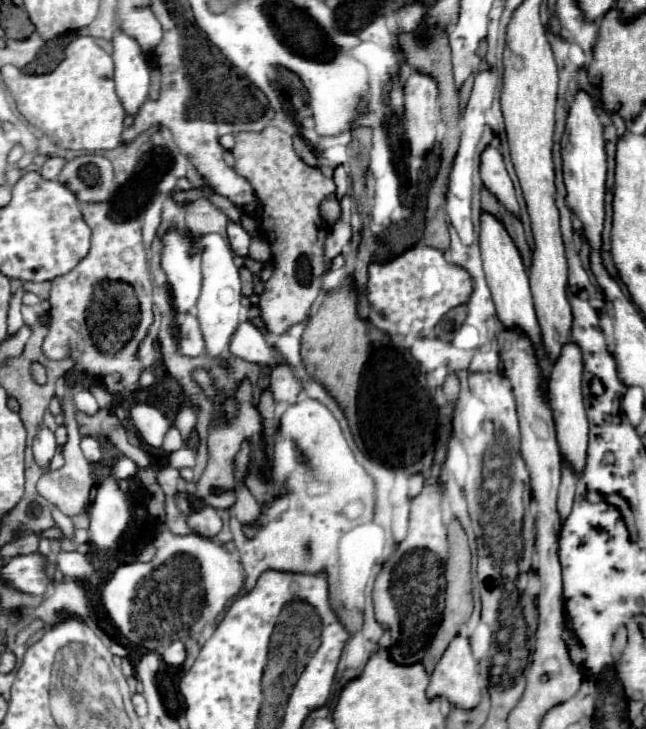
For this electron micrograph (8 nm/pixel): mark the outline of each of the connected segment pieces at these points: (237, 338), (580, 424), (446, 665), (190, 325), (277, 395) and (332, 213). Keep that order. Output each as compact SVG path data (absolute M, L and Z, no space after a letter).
M243 320L237 326L237 330L231 336L229 350L231 350L231 354L235 354L247 362L255 362L259 366L275 366L277 364L275 350L267 344L265 336L249 320Z
M567 342L561 348L559 358L553 364L551 378L549 378L549 404L555 418L557 428L557 440L561 446L561 454L575 466L575 472L583 472L583 462L587 456L587 436L589 436L589 424L587 414L583 406L583 394L581 394L581 378L583 378L583 358L581 348L575 342Z
M463 636L453 638L449 648L445 650L443 658L439 660L435 672L431 674L431 682L427 688L427 696L433 698L445 698L451 706L461 708L461 710L471 710L479 704L479 694L481 694L481 684L479 684L479 672L477 672L477 662L471 654L469 640Z
M187 312L179 318L179 348L185 356L199 356L205 352L199 320L193 312Z
M279 364L271 372L271 384L269 384L275 402L297 402L299 392L303 390L303 382L291 372L287 364Z
M331 194L323 204L321 204L321 216L327 222L337 222L341 216L341 208L339 208L339 200L335 194Z

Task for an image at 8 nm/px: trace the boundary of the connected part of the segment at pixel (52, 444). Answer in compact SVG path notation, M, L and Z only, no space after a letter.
M39 426L35 440L33 440L33 456L35 456L37 464L43 470L49 470L47 466L49 466L49 460L53 458L55 452L57 452L57 442L55 442L53 432L47 426Z

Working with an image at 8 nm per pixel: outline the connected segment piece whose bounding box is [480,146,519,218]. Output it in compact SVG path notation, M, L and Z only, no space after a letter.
M489 146L483 154L481 154L480 166L481 180L483 186L515 216L519 218L519 204L515 198L515 190L513 190L513 182L505 170L503 158L499 154L499 150L495 150L493 146Z

